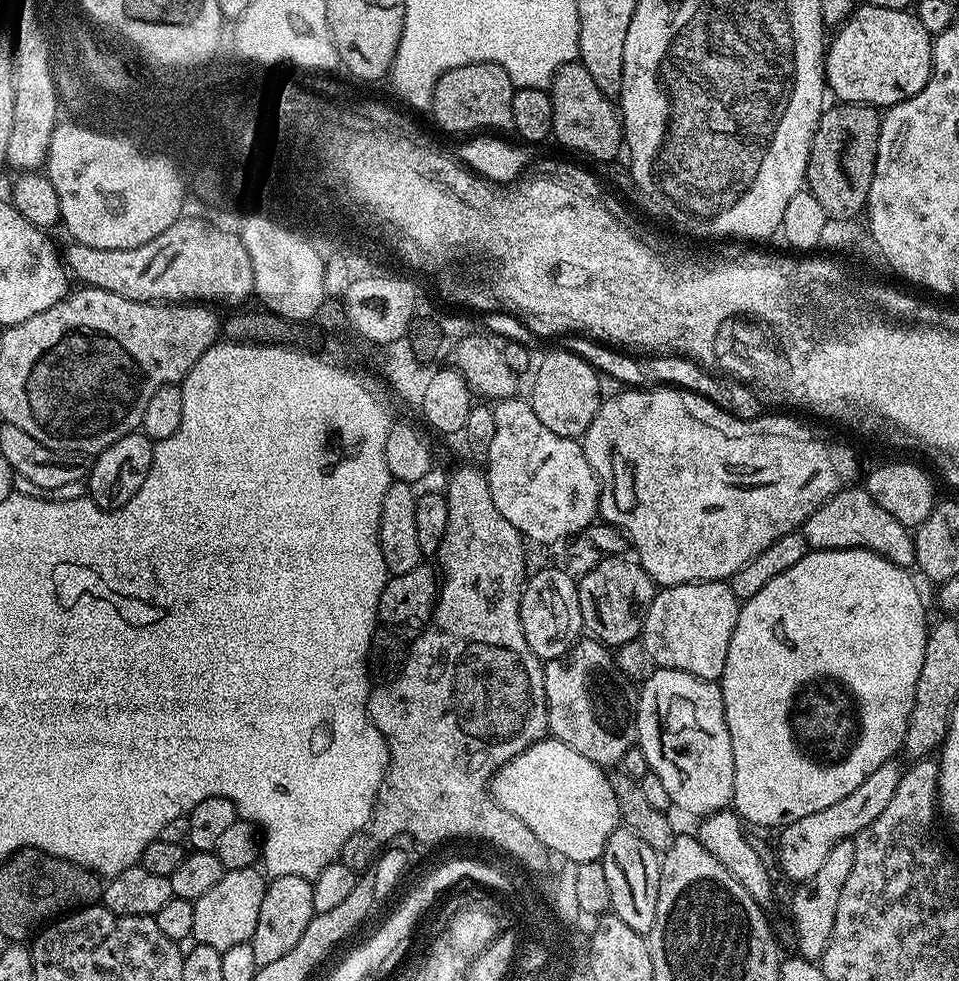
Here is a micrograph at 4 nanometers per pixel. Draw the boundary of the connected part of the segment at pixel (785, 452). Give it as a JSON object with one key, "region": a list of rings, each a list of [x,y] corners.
{"region":[[[655,386],[641,387],[639,390],[620,390],[617,396],[612,396],[601,403],[598,414],[594,414],[594,422],[585,430],[582,437],[584,445],[584,456],[590,462],[597,480],[600,481],[600,511],[599,519],[606,524],[613,524],[621,528],[635,559],[650,574],[650,578],[665,588],[673,588],[676,584],[699,584],[702,580],[727,581],[750,558],[762,554],[770,542],[778,542],[782,534],[803,529],[805,522],[834,494],[838,494],[843,488],[849,487],[856,476],[856,456],[844,444],[827,444],[824,440],[815,440],[807,436],[800,429],[796,420],[791,420],[788,414],[765,414],[757,416],[754,424],[760,427],[760,432],[727,432],[716,424],[707,424],[699,420],[694,413],[688,409],[688,404],[683,400],[681,393],[675,387]]]}

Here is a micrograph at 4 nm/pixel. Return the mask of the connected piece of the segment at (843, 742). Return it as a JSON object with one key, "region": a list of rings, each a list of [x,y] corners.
{"region":[[[865,548],[810,550],[802,562],[790,566],[786,574],[778,574],[778,578],[762,586],[754,598],[741,603],[734,634],[730,634],[730,650],[726,650],[726,666],[718,681],[724,699],[726,726],[730,730],[730,746],[734,750],[731,807],[741,820],[749,825],[757,824],[760,828],[779,830],[798,818],[806,818],[806,814],[818,814],[818,810],[826,810],[826,806],[834,806],[834,802],[846,798],[846,794],[851,794],[858,785],[866,782],[866,778],[870,778],[882,762],[893,759],[903,749],[910,710],[914,710],[914,690],[918,686],[918,674],[922,674],[922,658],[926,654],[930,631],[930,620],[924,617],[924,600],[912,574],[909,569],[899,568],[882,554]]]}

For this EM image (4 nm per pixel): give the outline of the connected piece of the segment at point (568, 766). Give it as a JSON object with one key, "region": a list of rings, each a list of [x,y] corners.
{"region":[[[545,738],[522,750],[492,776],[492,797],[514,818],[526,822],[549,853],[573,860],[573,865],[599,861],[604,843],[620,824],[618,802],[608,781],[609,773],[599,764],[582,758],[561,740]]]}

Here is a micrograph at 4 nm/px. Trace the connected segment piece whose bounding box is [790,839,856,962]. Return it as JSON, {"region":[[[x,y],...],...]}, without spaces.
{"region":[[[855,839],[840,840],[830,854],[826,854],[826,862],[808,880],[799,885],[792,902],[791,927],[796,932],[795,951],[805,960],[819,962],[826,954],[826,946],[830,946],[830,934],[834,934],[834,918],[838,914],[838,902],[842,895],[842,886],[846,886],[846,878],[850,878],[850,870],[854,866]]]}

